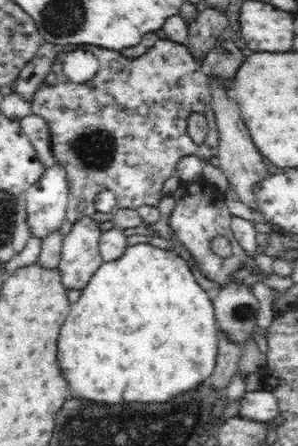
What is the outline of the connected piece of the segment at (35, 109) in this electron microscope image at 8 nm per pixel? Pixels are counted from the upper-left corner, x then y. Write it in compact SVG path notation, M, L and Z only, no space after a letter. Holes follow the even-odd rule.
M159 39L155 46L137 59L127 59L117 51L95 45L89 51L99 61L99 69L93 79L85 83L69 81L58 58L31 101L31 114L47 122L52 154L56 163L66 171L69 186L66 219L72 224L81 217L90 217L101 224L112 221L115 212L123 208L136 210L144 205L157 206L163 183L175 175L175 167L182 157L196 155L206 164L210 157L218 154L219 131L210 104L210 77L203 73L201 62L194 59L186 45ZM192 113L203 114L209 124L210 131L201 145L195 144L187 134L187 118ZM104 189L117 195L117 203L111 213L95 209L95 195Z

